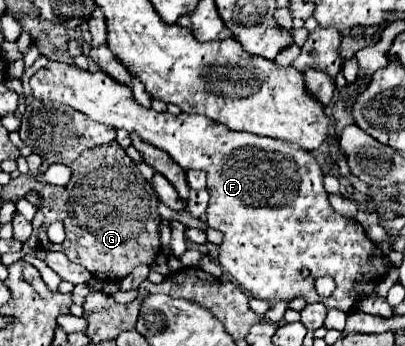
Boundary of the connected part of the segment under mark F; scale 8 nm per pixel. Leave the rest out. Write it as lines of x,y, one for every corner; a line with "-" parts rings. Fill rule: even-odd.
49,61
47,67
39,69
29,79
33,97
41,103
63,103
73,107
75,111
85,113
89,119
105,123
113,129
127,129
129,133
135,133
141,137
141,141
151,143
153,147
165,151
177,165
183,169
203,169
207,173
207,189
211,195
209,207
207,207
207,225
213,229
223,231
225,239
219,247
219,263
229,277
233,277
249,295
267,299
271,305
277,301
291,301
295,297
305,297
307,303
317,303
321,297
315,291
315,279
317,277
331,277
337,287
331,297
323,297
321,303
327,305
327,309
337,307
341,311
351,311
357,307
357,295
353,293
355,285
359,281
369,281
383,277
389,269
389,263
381,249
367,237
365,229
357,225
355,219
347,219
339,215
331,203
329,193
323,187
323,171
315,157
307,151
303,151
295,143
285,143
271,137
261,137
253,133
243,131
231,131
225,125
211,121
205,115
171,115
169,111
157,113
155,109
141,107
131,89
121,85
119,81
113,81
103,71
81,71
75,65
-
307,267
311,275
305,279
301,275
301,269

